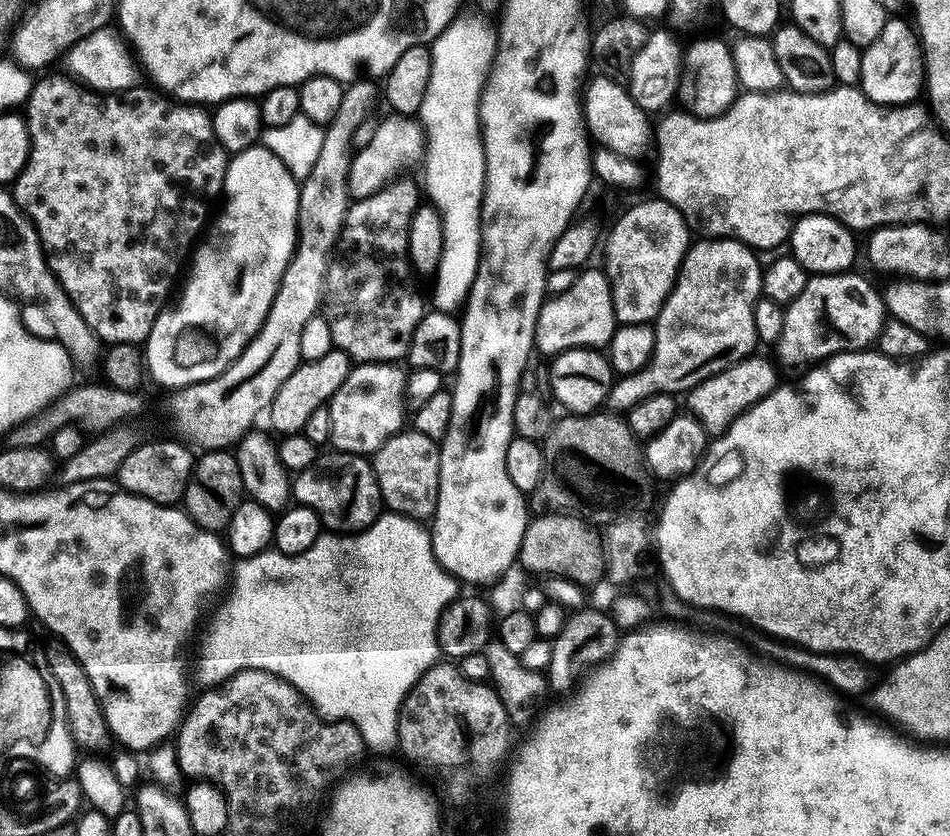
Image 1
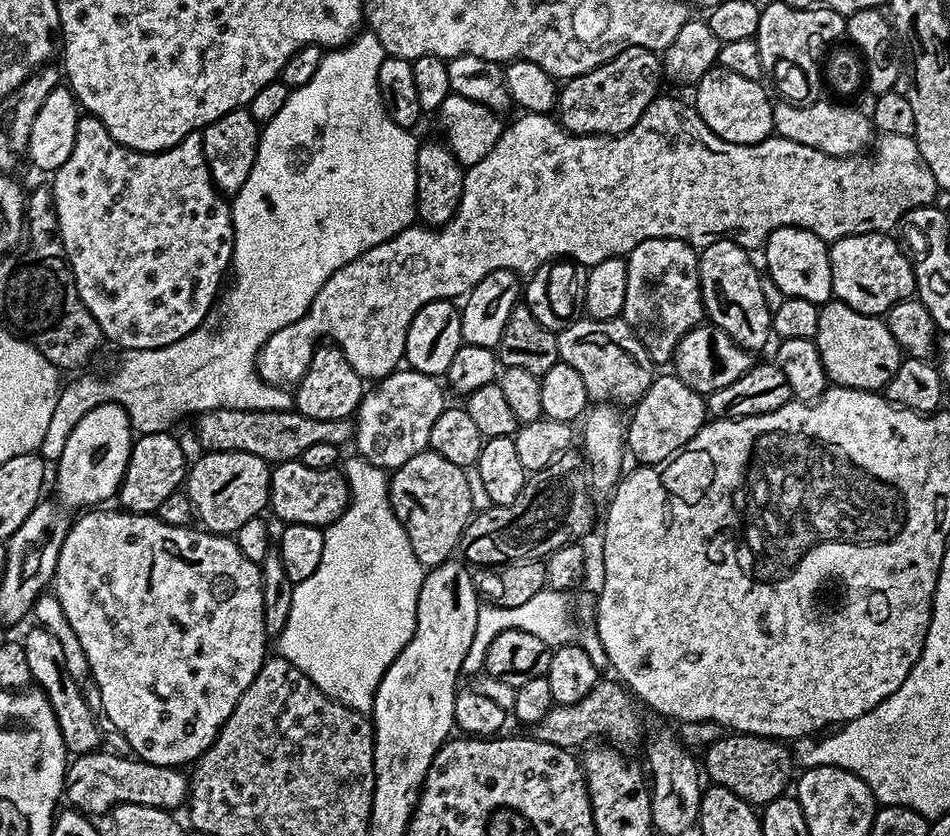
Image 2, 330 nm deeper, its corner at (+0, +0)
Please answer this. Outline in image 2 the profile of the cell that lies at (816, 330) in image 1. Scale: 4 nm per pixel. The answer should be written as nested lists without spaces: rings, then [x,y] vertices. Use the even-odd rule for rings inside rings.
[[[835,298],[820,308],[816,349],[829,381],[837,388],[880,392],[894,378],[902,353],[894,334],[879,316],[867,316]]]

